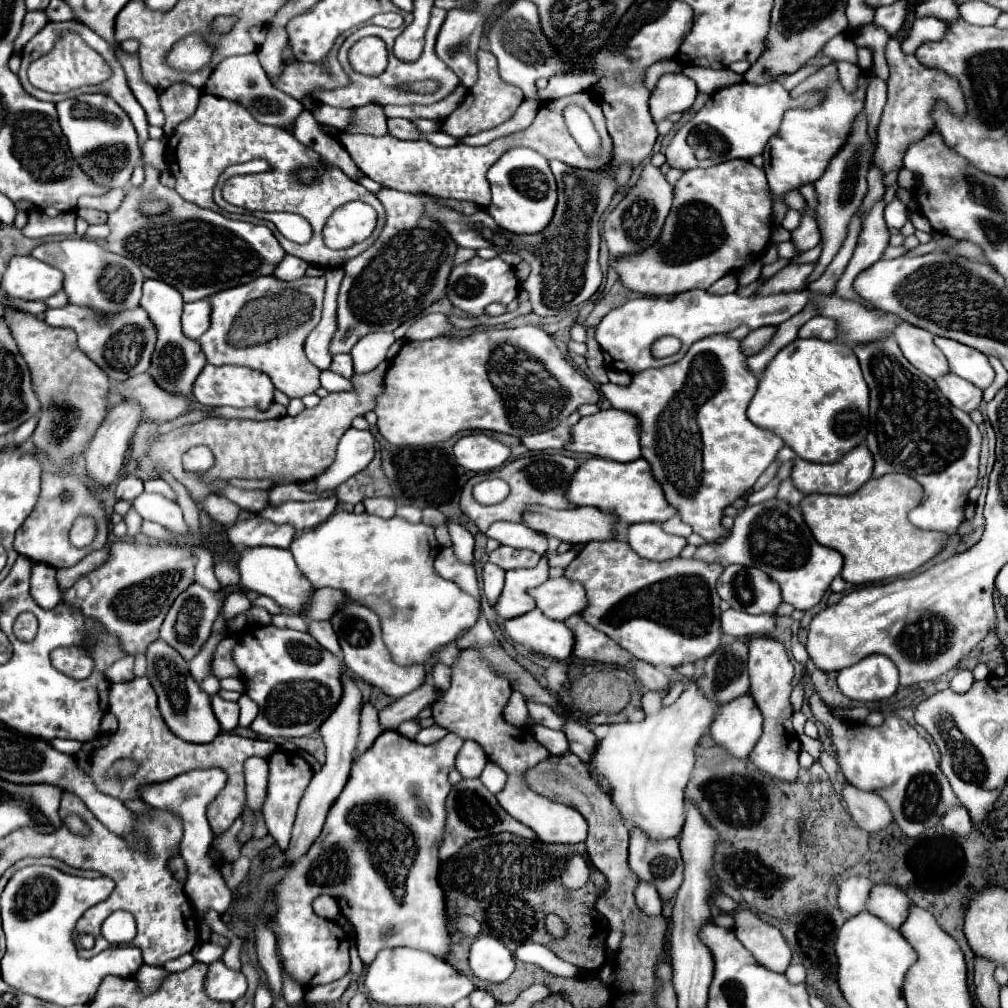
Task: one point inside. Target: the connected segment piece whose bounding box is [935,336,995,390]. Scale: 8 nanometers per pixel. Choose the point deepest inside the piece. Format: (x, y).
(968, 363)

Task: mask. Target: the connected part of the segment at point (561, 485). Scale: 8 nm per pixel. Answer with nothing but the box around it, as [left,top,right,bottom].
[461,452,579,532]

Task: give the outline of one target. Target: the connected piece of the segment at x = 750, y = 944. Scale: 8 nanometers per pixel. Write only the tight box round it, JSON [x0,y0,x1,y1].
[733,908,791,972]

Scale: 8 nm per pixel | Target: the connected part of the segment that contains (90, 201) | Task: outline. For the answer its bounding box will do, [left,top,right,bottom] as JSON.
[79,188,125,212]

